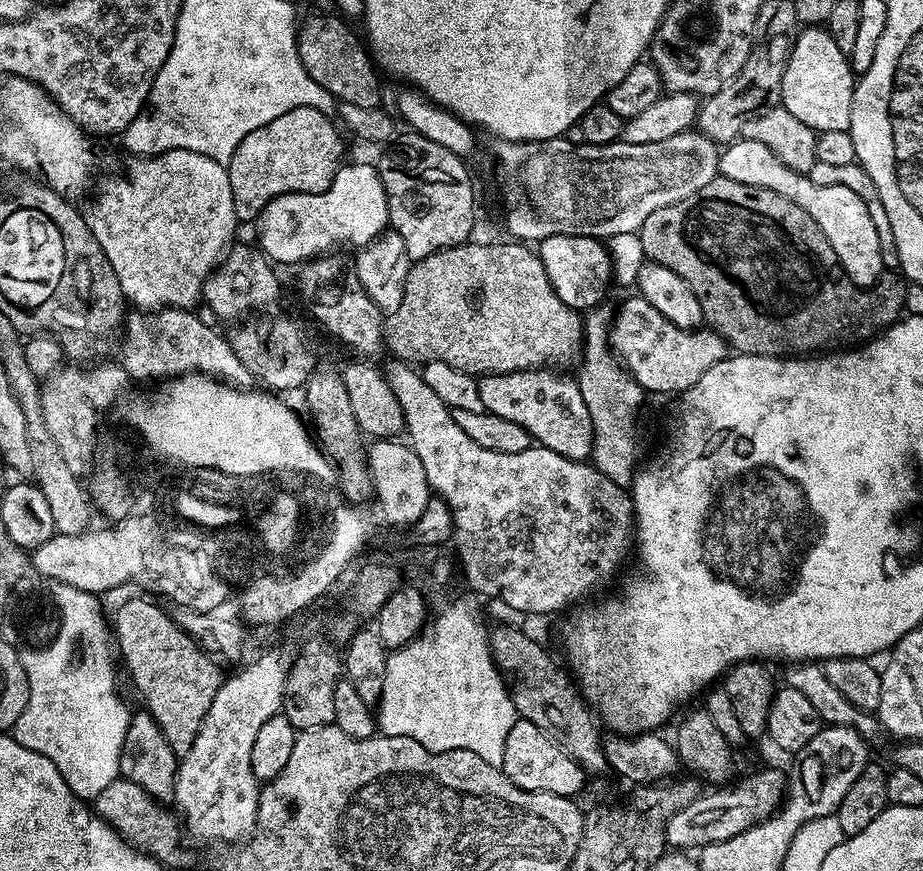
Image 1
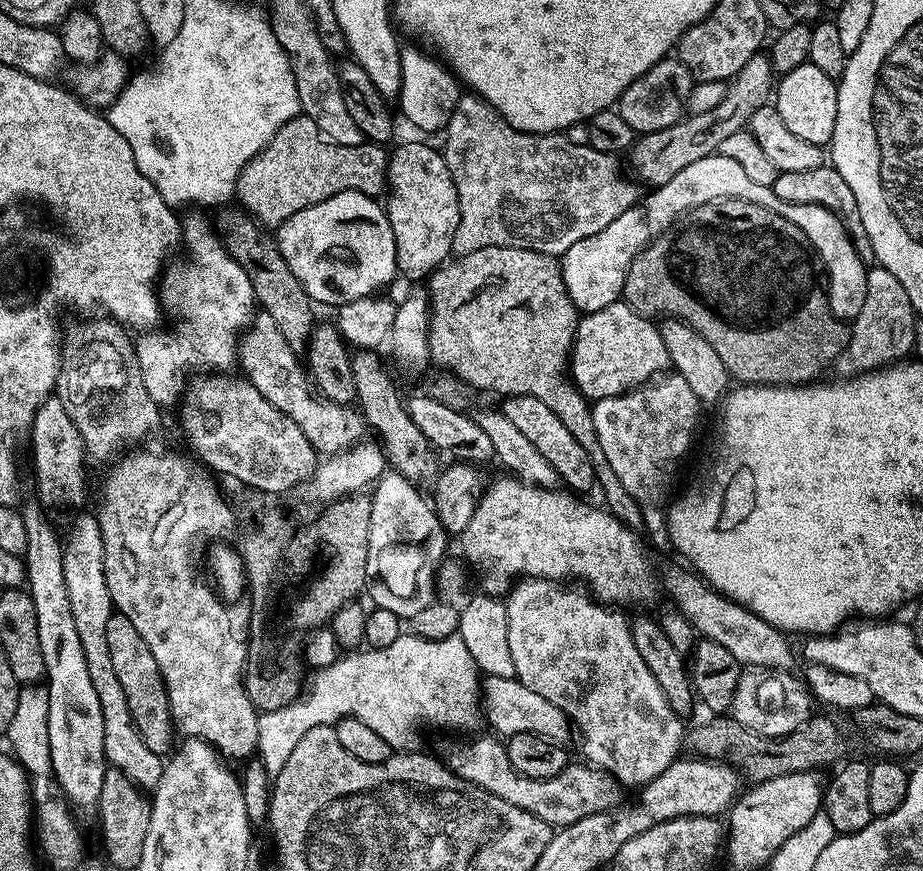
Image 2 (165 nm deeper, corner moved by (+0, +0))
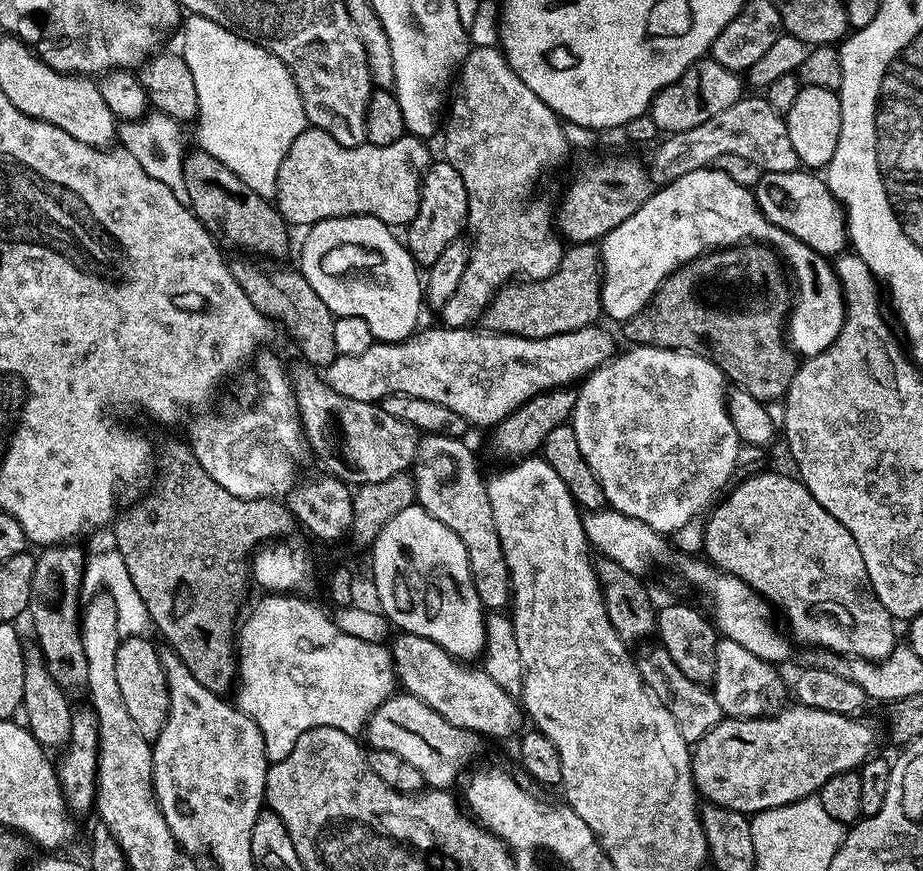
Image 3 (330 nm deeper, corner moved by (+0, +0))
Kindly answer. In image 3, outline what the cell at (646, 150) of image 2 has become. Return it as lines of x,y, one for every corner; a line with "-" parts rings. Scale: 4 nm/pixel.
608,160
597,168
592,168
577,184
568,188
568,193
560,200
560,208
554,214
554,223
559,235
569,245
596,244
604,239
614,226
622,226
642,202
652,197
654,181
647,171
636,164
619,164

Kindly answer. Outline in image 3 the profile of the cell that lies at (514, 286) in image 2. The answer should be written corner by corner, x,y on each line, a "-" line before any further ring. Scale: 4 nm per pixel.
574,244
565,251
562,262
548,280
509,282
493,296
484,309
482,324
487,331
505,332
522,338
546,338
587,328
601,319
600,249
596,244

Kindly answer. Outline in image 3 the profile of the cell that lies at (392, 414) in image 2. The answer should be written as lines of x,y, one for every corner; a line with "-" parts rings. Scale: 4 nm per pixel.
420,436
416,461
410,469
410,475
416,482
416,503
438,518
442,526
450,526
450,530
462,538
480,603
489,613
503,613
512,602
510,570
502,554
502,542
498,542
498,530
494,530
488,485
485,477
480,477
475,454
464,442
458,436

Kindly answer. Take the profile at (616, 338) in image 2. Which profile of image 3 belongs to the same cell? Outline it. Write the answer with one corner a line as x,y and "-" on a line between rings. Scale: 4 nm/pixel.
472,326
435,327
425,332
417,330
396,344
373,342
363,354
337,354
329,364
323,365
322,378
330,390
338,390
338,394
358,402
375,404
397,392
426,398
426,402
442,402
454,414
462,414
469,425
495,426
539,392
567,388
583,381
617,351
611,334
603,332
600,326
537,340
505,332
475,332
477,329

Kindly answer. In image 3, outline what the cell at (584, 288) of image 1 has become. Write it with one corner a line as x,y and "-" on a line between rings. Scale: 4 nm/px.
714,166
690,170
690,174
682,174
677,180
657,187
652,197
642,202
622,226
614,226
599,241
603,315
617,322
634,318
674,270
706,252
749,242
773,249
794,281
794,299
786,321
786,339
792,351
800,358
822,354
838,338
844,321
844,295
835,267
806,246
806,242
771,224
762,214
753,189
738,186
738,182

